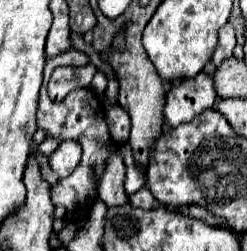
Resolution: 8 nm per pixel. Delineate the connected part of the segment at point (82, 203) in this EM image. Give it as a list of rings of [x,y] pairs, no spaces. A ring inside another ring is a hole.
[[[71,48],[69,51],[61,53],[55,57],[48,58],[43,72],[43,86],[41,86],[41,98],[39,98],[39,112],[37,112],[37,126],[41,130],[47,132],[48,137],[60,138],[66,140],[77,140],[83,146],[83,158],[77,164],[77,168],[73,170],[73,174],[69,174],[67,178],[61,178],[57,184],[51,186],[51,200],[55,206],[63,206],[67,210],[67,218],[69,220],[79,220],[85,218],[95,200],[97,200],[97,186],[99,180],[105,172],[105,164],[109,160],[109,156],[121,154],[127,166],[127,186],[133,186],[133,192],[137,192],[143,186],[143,178],[135,176],[135,160],[131,156],[131,152],[125,150],[125,146],[121,144],[113,144],[107,126],[105,126],[105,118],[103,118],[103,106],[101,100],[89,90],[89,88],[79,88],[73,90],[65,100],[57,102],[57,100],[49,100],[47,85],[51,78],[53,70],[59,66],[84,66],[90,62],[89,57],[84,53]]]

